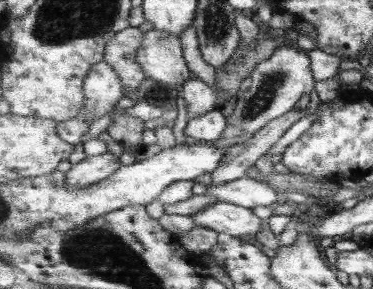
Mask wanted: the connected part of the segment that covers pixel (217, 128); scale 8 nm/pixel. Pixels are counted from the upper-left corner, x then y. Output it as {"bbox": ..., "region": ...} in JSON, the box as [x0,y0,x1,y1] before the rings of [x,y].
{"bbox":[184,108,229,143],"region":[[[217,108],[207,115],[190,119],[184,132],[186,136],[204,143],[223,139],[223,133],[227,133],[227,129],[229,129],[229,119],[221,108]]]}

